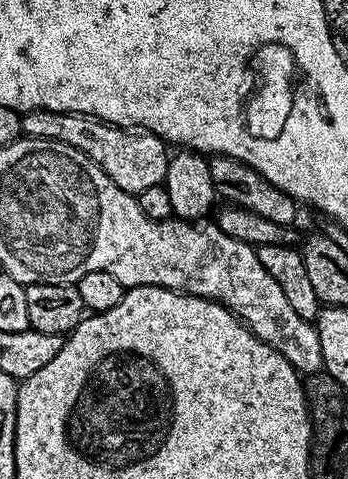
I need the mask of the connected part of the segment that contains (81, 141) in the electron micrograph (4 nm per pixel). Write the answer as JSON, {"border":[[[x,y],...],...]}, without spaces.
{"border":[[[25,112],[23,135],[37,140],[57,140],[66,146],[74,146],[86,158],[90,158],[122,190],[139,194],[150,186],[164,183],[168,169],[169,145],[162,138],[143,130],[117,128],[105,124],[97,116],[84,116],[81,112]]]}

